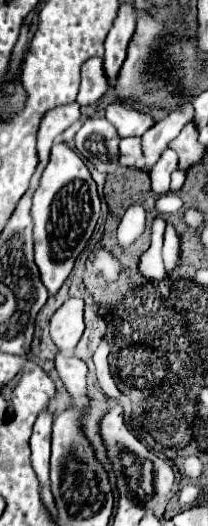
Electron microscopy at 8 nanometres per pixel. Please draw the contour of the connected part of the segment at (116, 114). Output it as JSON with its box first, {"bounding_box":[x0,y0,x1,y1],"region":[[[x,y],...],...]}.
{"bounding_box":[105,101,155,137],"region":[[[123,101],[107,103],[105,119],[115,125],[115,129],[117,129],[117,133],[121,137],[143,135],[149,127],[155,125],[155,117],[153,115],[149,115],[145,111],[139,111],[139,109],[133,109],[131,105],[127,105]]]}

